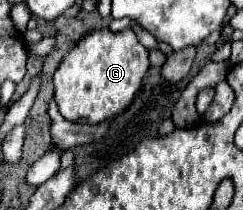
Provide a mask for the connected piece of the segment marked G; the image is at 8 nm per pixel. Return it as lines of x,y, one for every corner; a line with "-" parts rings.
94,30
80,38
54,72
54,100
70,122
100,124
128,108
148,70
148,50
132,30

